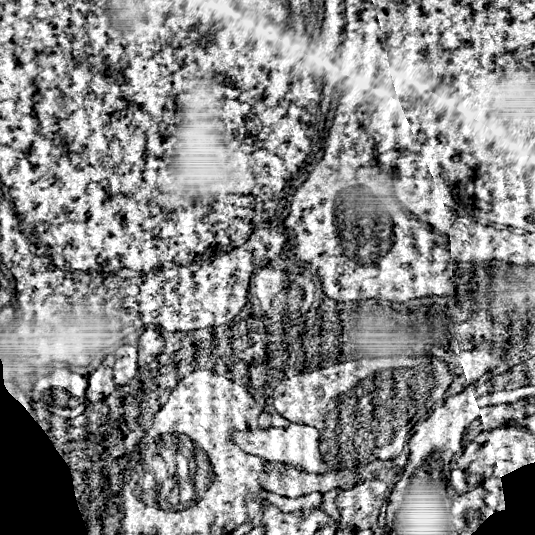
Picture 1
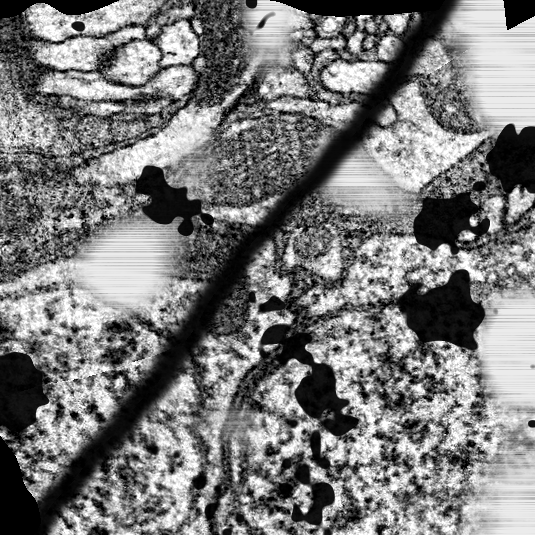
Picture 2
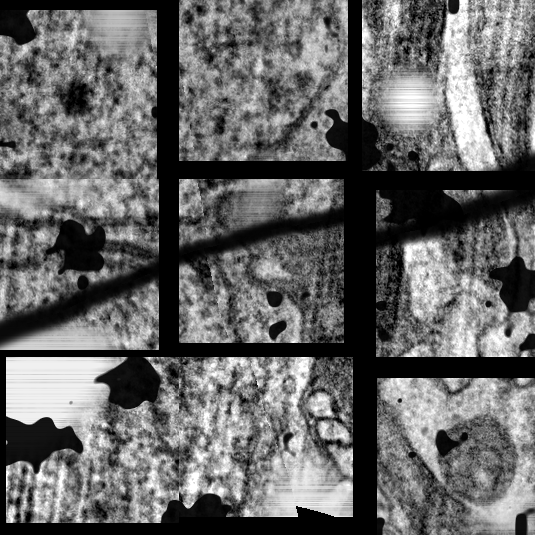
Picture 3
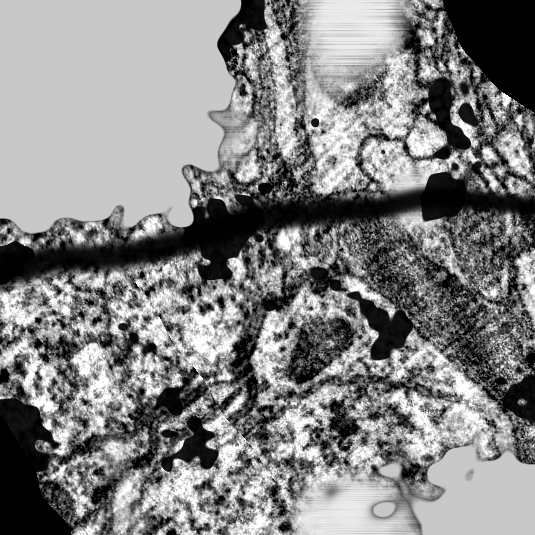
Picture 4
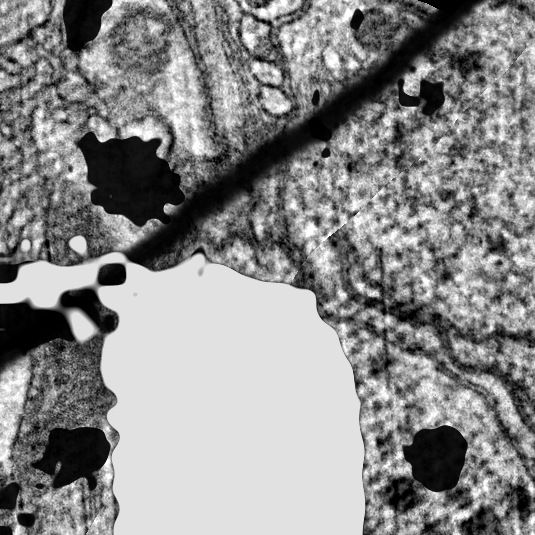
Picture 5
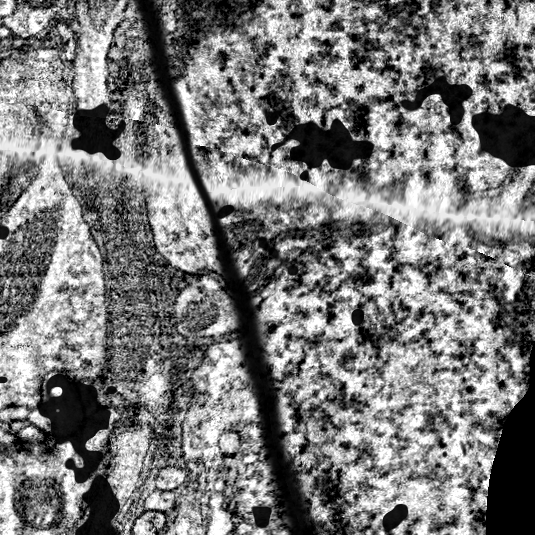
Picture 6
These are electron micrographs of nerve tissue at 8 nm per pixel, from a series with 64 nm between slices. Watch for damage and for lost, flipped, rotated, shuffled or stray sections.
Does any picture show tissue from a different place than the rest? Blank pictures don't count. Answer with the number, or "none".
none

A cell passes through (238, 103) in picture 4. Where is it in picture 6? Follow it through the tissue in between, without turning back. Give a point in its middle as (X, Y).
(144, 531)

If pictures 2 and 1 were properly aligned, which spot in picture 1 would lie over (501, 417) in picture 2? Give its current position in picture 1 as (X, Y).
(83, 167)

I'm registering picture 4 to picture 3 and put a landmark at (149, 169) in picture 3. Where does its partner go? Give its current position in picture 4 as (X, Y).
(298, 485)

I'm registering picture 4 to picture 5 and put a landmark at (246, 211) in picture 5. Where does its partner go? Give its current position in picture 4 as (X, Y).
(282, 267)

